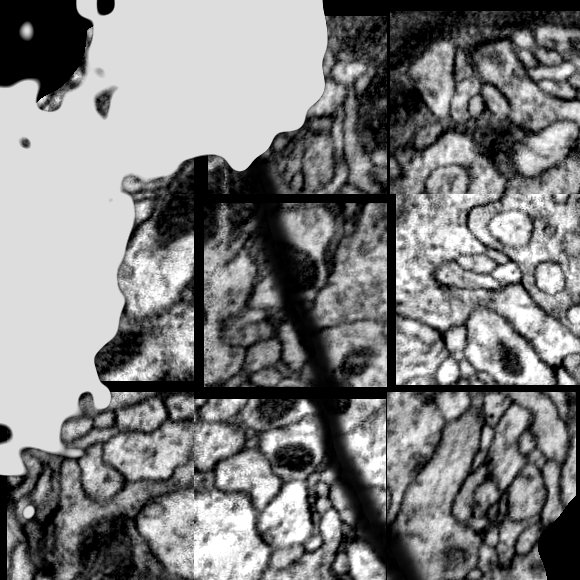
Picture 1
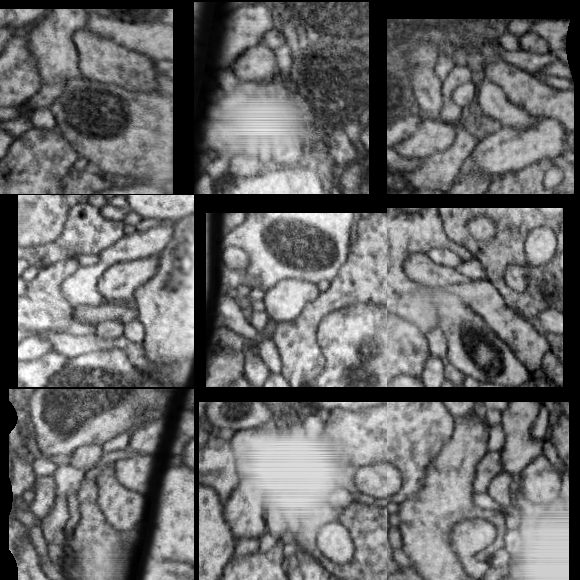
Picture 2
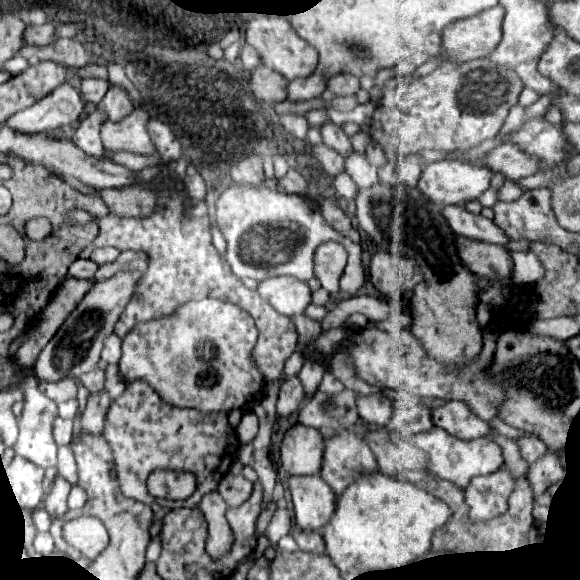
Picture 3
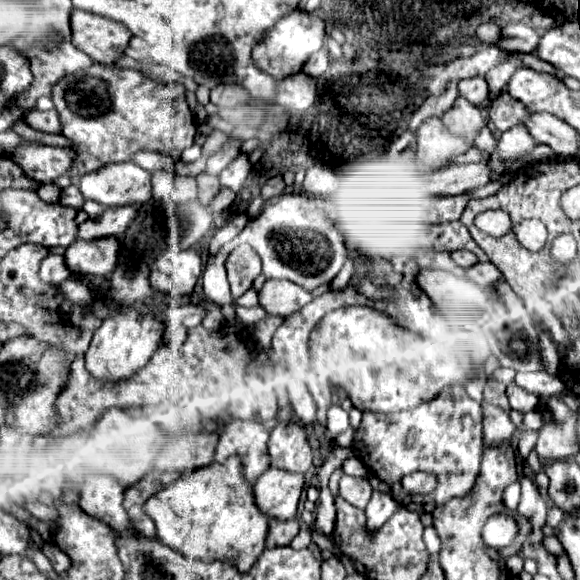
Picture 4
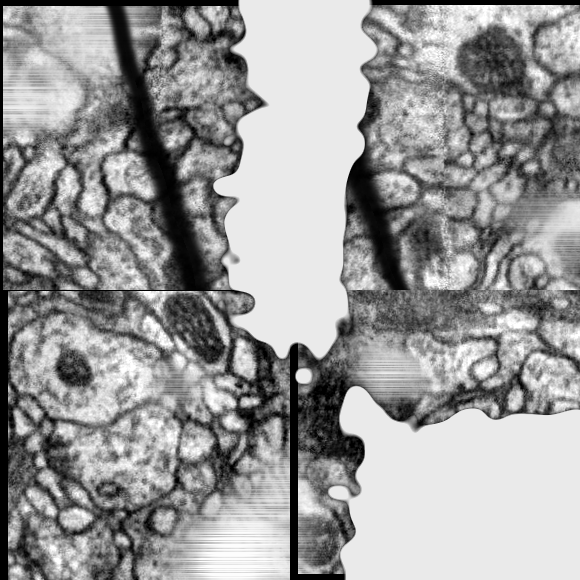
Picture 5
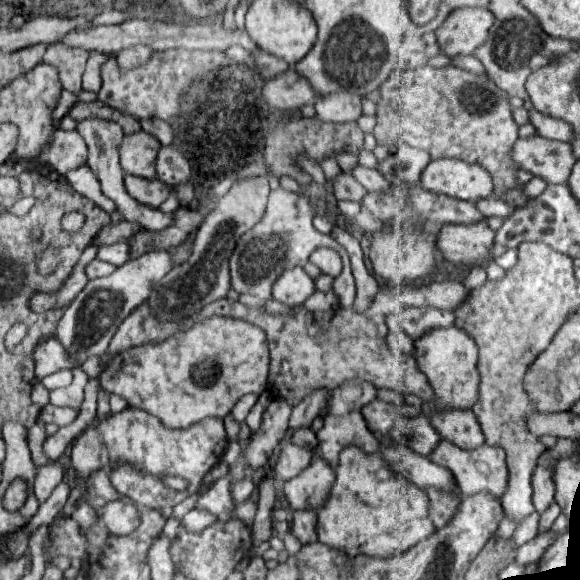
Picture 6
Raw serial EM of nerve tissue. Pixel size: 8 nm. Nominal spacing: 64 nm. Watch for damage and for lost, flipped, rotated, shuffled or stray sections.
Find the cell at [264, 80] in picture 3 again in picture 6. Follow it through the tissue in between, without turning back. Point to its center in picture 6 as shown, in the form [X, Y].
[286, 91]

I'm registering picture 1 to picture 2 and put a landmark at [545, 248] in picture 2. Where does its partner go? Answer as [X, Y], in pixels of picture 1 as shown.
[577, 249]

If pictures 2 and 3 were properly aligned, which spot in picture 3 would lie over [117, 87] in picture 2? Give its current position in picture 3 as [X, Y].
[469, 62]

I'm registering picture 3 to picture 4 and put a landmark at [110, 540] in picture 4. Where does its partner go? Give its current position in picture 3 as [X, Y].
[479, 544]

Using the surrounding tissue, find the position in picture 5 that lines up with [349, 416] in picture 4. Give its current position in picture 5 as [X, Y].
[37, 424]

